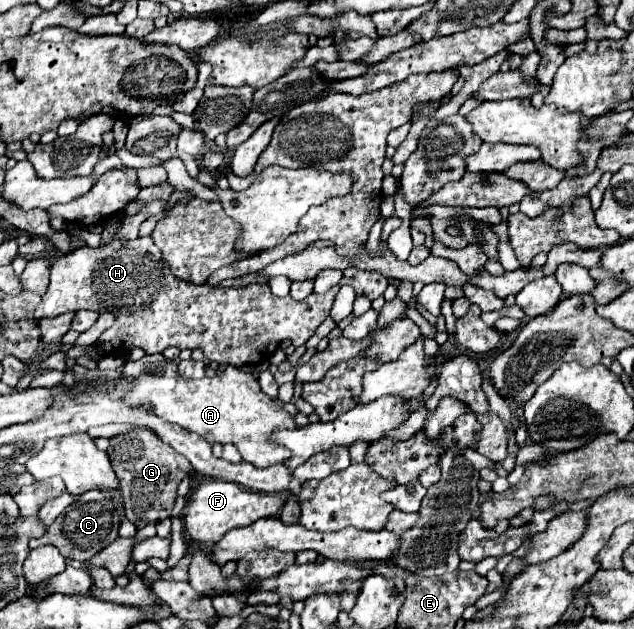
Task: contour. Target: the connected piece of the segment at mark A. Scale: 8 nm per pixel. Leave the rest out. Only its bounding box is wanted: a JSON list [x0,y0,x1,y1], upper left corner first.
[122,355,296,469]

